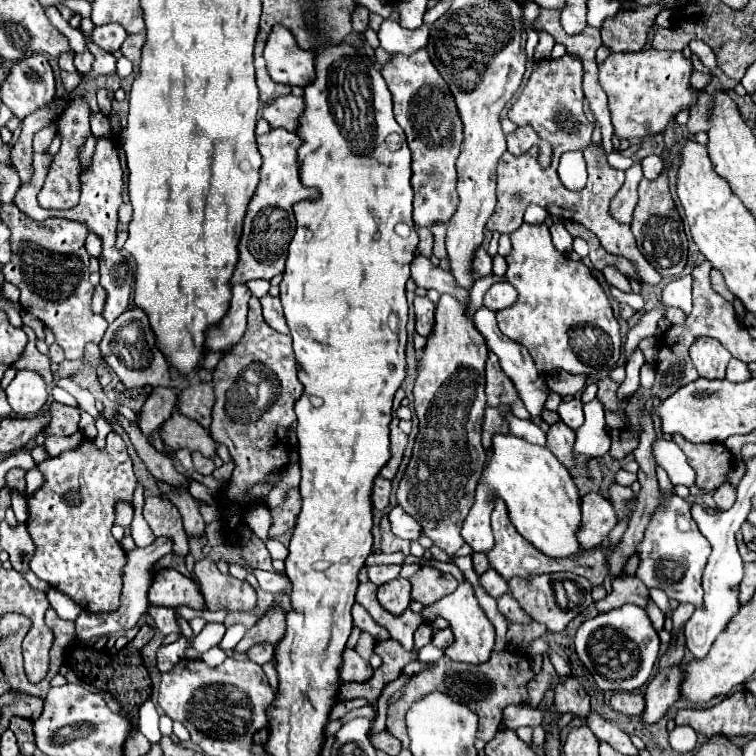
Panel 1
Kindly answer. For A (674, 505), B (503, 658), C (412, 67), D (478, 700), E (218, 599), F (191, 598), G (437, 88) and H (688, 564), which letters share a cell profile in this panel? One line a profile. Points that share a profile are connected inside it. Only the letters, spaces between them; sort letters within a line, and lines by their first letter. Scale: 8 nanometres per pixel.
A H
B D
C G
E
F

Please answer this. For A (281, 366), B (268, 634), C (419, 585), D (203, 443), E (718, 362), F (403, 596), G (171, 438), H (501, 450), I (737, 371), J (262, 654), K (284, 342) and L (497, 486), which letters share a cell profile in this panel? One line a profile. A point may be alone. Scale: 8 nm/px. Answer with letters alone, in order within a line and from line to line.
A K
B
C
D G
E
F
H L
I
J

